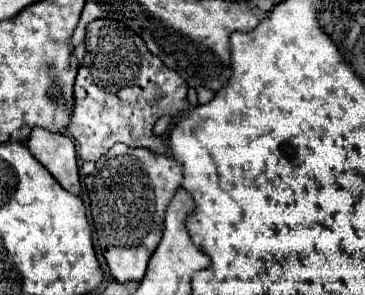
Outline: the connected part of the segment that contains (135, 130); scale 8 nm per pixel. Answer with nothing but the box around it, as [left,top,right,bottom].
[66,19,188,163]

